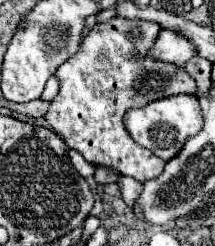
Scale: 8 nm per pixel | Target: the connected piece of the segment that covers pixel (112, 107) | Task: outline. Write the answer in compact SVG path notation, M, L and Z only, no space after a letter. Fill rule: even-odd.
M113 17L93 25L85 35L79 53L55 71L59 93L45 113L51 129L89 163L111 167L115 173L133 177L141 183L157 179L165 161L131 139L123 125L123 115L133 107L143 107L163 97L197 93L195 79L183 67L149 57L159 33L161 25L145 19Z

